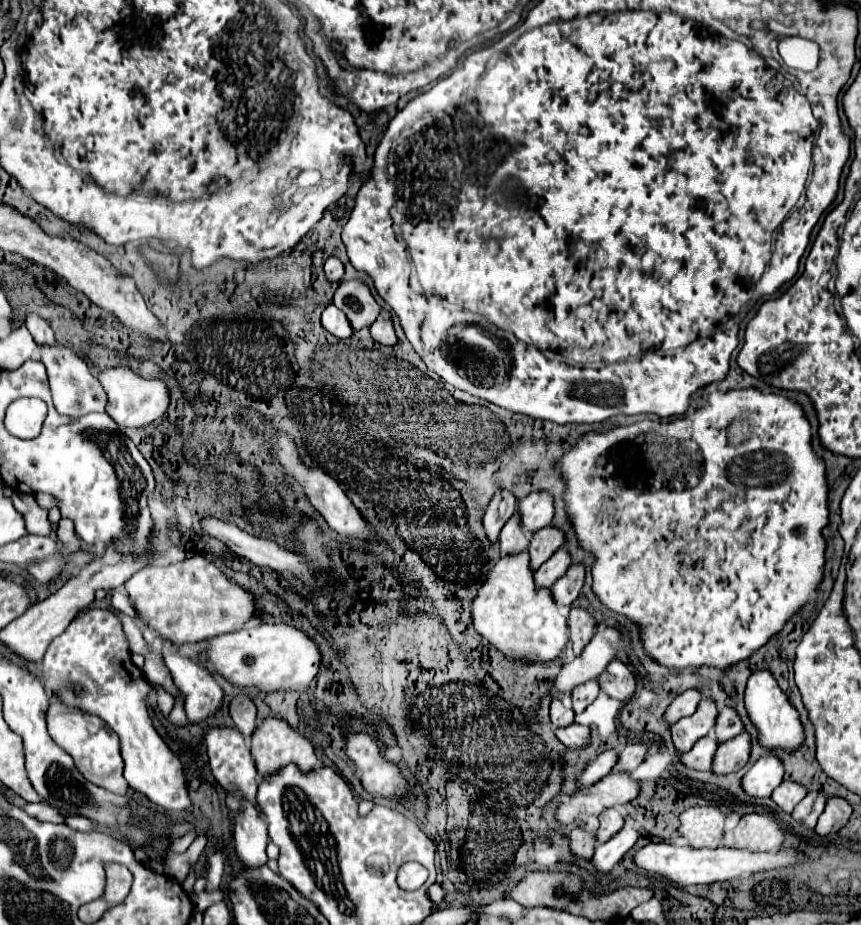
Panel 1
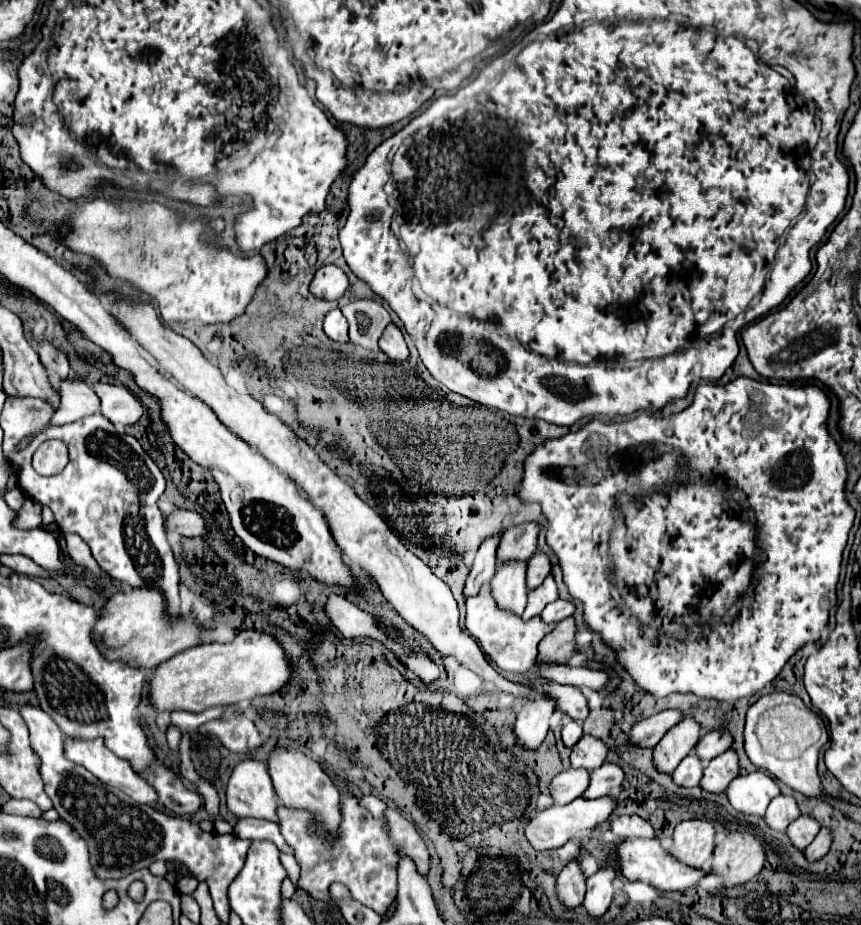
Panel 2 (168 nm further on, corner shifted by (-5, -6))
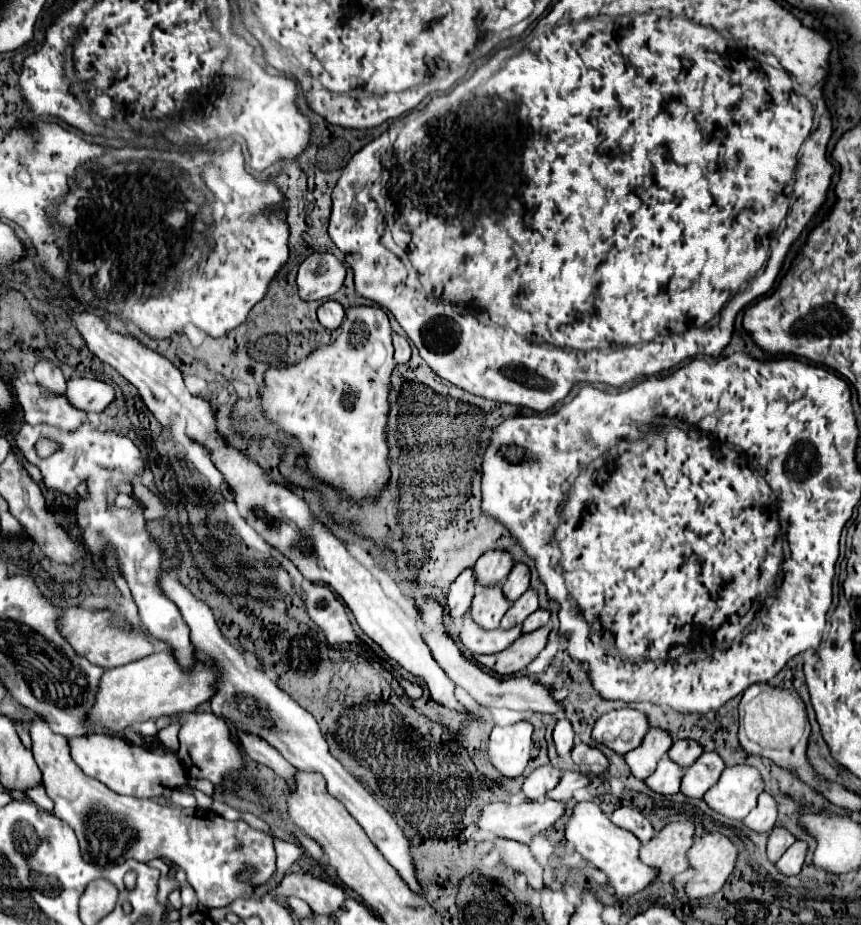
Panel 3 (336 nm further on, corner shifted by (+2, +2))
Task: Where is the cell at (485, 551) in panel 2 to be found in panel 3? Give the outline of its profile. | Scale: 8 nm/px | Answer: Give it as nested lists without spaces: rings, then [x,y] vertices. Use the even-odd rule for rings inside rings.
[[[472,568],[464,570],[456,578],[456,582],[450,586],[450,590],[446,594],[446,604],[448,604],[448,614],[454,620],[462,618],[470,610],[470,602],[472,602],[474,588],[476,588],[476,578],[472,574]]]

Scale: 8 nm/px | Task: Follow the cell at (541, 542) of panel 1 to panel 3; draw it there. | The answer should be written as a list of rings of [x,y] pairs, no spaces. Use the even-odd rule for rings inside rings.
[[[514,564],[512,572],[508,574],[506,582],[502,584],[502,590],[504,590],[504,596],[514,602],[518,600],[530,586],[530,570],[526,564]]]

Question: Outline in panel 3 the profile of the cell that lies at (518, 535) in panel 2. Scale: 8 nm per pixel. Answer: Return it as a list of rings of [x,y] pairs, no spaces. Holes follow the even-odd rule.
[[[486,552],[476,564],[474,564],[474,578],[480,586],[496,586],[506,580],[506,576],[512,570],[512,558],[508,558],[508,552]]]

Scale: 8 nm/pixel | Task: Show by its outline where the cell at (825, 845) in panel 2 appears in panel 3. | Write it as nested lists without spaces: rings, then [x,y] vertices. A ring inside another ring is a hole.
[[[796,840],[786,852],[784,856],[776,862],[776,868],[784,874],[784,876],[796,876],[804,864],[804,856],[806,856],[806,844]]]

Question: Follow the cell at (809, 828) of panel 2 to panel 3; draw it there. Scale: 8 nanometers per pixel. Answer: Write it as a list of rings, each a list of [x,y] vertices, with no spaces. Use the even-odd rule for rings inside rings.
[[[774,828],[768,836],[768,844],[766,844],[766,856],[768,856],[768,862],[778,862],[780,856],[788,850],[788,846],[792,846],[794,836],[784,830],[784,828]]]

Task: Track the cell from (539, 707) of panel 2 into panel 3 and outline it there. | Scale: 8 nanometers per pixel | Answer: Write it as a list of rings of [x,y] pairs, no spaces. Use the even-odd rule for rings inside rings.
[[[516,722],[512,726],[496,726],[490,736],[490,764],[506,778],[516,778],[524,772],[532,748],[532,724]]]

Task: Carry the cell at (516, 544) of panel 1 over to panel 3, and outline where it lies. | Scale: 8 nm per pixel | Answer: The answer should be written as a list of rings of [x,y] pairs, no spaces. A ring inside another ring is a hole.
[[[476,586],[472,608],[468,616],[478,622],[480,628],[492,630],[498,628],[504,612],[510,608],[510,602],[504,598],[502,586]]]

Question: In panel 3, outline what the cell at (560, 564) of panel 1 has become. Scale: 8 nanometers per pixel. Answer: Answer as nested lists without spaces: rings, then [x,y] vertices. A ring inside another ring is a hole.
[[[528,590],[524,592],[510,608],[508,612],[502,616],[500,628],[512,628],[512,626],[520,626],[532,612],[538,610],[538,600],[536,600],[536,592]]]

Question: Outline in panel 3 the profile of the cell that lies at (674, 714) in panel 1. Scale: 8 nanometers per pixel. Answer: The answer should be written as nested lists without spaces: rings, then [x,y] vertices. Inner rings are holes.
[[[632,708],[612,710],[600,716],[592,728],[592,740],[608,746],[618,754],[626,754],[642,744],[648,722],[642,712]]]

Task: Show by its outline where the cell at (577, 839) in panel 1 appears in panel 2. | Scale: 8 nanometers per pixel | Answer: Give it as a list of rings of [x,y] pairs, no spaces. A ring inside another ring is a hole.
[[[573,858],[557,878],[557,892],[565,906],[575,908],[585,898],[585,874],[581,870],[581,862]]]

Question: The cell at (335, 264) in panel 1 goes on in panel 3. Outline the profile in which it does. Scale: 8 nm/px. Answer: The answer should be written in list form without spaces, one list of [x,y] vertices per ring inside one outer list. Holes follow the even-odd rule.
[[[310,254],[298,268],[296,284],[302,300],[328,300],[344,282],[346,268],[334,254]]]

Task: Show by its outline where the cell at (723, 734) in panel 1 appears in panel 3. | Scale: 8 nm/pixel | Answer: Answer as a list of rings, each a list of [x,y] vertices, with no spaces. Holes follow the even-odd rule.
[[[676,740],[672,744],[672,748],[668,750],[668,758],[676,764],[680,764],[682,768],[688,768],[696,762],[696,758],[702,754],[702,746],[698,742],[692,740]]]

